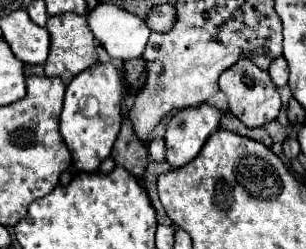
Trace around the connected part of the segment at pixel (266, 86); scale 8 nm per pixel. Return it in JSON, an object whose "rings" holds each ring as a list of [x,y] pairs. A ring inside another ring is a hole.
{"rings":[[[240,59],[220,75],[220,91],[228,97],[230,113],[236,115],[250,129],[264,127],[266,123],[274,121],[280,113],[280,95],[274,83],[270,81],[270,75],[264,69],[256,67],[250,59]],[[240,75],[242,75],[242,81],[240,81]]]}

